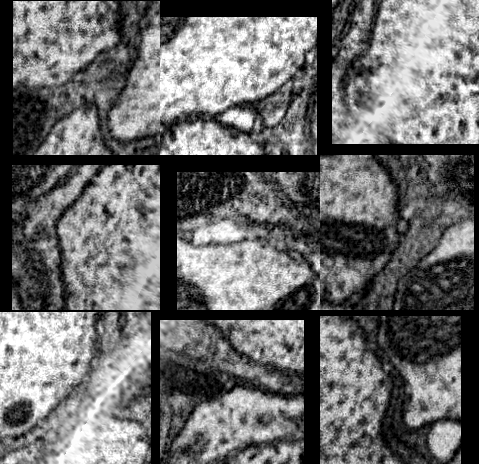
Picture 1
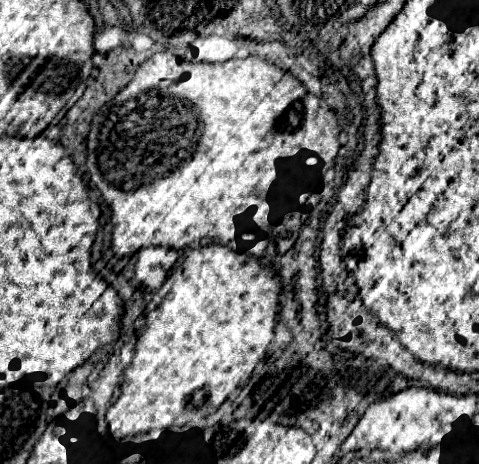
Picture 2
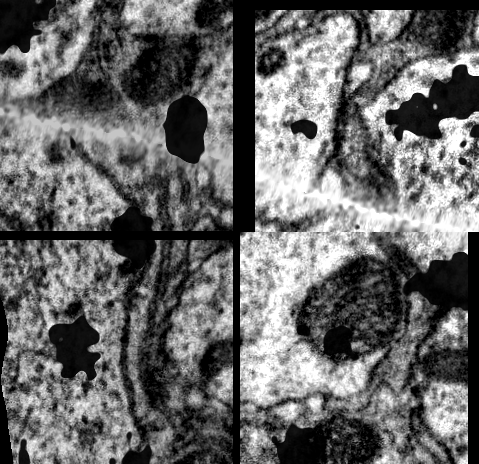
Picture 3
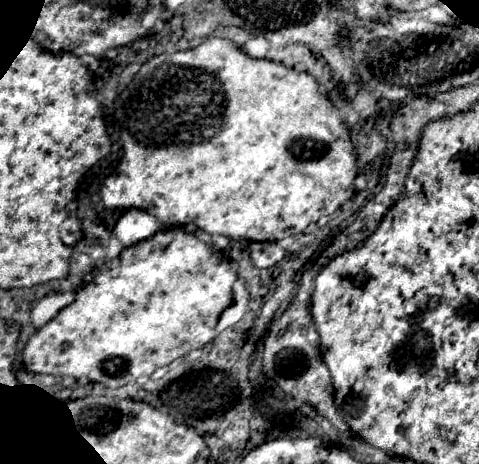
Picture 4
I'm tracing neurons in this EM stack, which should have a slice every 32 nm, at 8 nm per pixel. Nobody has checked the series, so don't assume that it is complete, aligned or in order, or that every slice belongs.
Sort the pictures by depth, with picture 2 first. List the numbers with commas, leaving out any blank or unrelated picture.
2, 1, 3, 4

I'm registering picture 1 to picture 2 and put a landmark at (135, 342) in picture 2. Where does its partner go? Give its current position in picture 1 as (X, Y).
(141, 44)

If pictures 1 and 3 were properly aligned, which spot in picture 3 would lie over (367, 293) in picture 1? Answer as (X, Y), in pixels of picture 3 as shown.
(432, 314)

